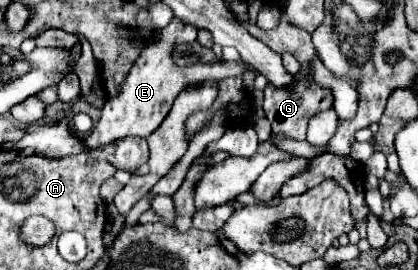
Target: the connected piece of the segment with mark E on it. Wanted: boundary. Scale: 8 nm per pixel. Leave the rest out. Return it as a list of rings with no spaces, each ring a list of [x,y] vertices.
[[[174,17],[168,26],[160,30],[158,40],[146,44],[146,48],[140,52],[138,60],[134,62],[132,70],[128,72],[126,80],[122,82],[122,88],[118,90],[118,94],[114,98],[108,98],[104,108],[102,108],[102,116],[96,124],[96,128],[92,130],[92,134],[86,138],[86,144],[90,148],[98,148],[104,144],[110,144],[114,140],[126,138],[126,136],[150,136],[166,118],[166,114],[170,112],[170,106],[174,102],[174,98],[190,84],[194,82],[206,82],[206,80],[222,80],[228,76],[242,76],[242,72],[246,68],[252,66],[244,66],[244,64],[218,64],[218,62],[192,62],[186,66],[178,66],[174,62],[174,48],[176,44],[190,44],[196,42],[196,34],[198,28],[193,25],[186,24],[180,19]]]

